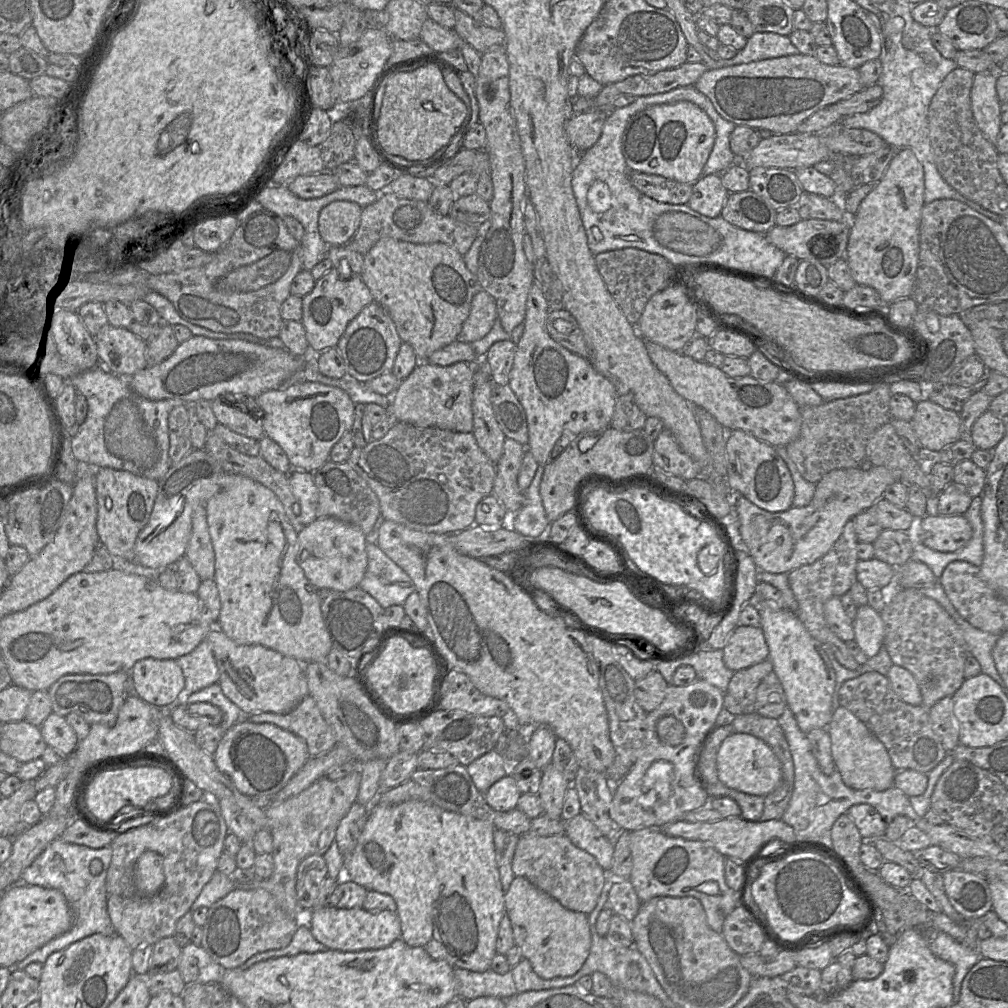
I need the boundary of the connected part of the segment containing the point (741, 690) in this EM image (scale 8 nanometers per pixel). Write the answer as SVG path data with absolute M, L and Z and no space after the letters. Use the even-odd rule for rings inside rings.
M768 658L734 673L728 684L727 693L743 706L744 714L754 712L756 689L762 679L772 671L773 664Z

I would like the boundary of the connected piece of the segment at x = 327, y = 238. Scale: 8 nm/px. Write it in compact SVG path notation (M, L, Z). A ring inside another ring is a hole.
M337 200L326 205L318 219L319 233L328 246L344 246L356 233L363 208L353 201Z

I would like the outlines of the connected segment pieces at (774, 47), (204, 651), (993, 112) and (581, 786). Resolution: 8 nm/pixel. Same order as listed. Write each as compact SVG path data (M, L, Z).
M755 32L733 58L719 59L718 66L745 64L799 53L788 36L773 32Z
M205 639L190 653L175 659L175 662L182 669L185 678L183 696L218 683L219 669L212 648Z
M996 72L974 75L970 91L971 109L975 122L984 137L995 145L1001 127L1000 101L996 92Z
M579 767L572 786L578 793L581 814L591 820L603 835L615 840L620 831L625 831L618 828L609 815L613 785L604 773Z

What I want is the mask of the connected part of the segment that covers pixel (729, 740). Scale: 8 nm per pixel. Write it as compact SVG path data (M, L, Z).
M735 733L727 736L720 745L717 756L713 755L713 773L727 787L749 795L766 796L782 779L781 763L773 750L761 739L747 734Z

